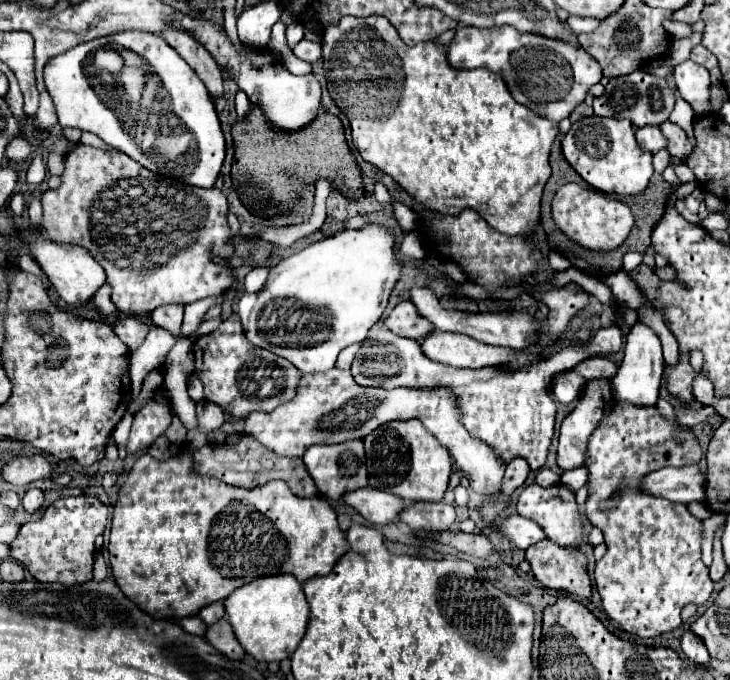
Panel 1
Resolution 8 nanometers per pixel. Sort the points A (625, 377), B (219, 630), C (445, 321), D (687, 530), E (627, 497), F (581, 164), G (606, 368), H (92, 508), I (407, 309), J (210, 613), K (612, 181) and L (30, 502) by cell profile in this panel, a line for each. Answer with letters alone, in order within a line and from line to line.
A
B
C
D E
F K
G
H
I
J
L

